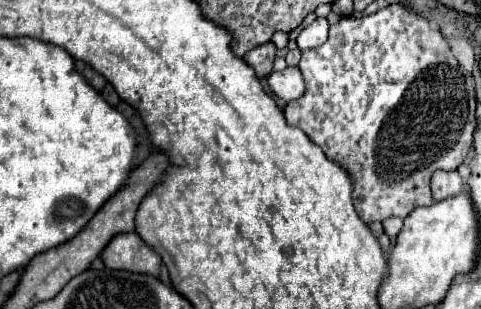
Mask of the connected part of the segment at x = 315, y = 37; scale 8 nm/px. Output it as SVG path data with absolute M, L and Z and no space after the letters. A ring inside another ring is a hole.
M316 19L314 23L306 25L300 35L298 35L298 47L300 49L312 49L322 45L328 39L328 21L326 19Z

